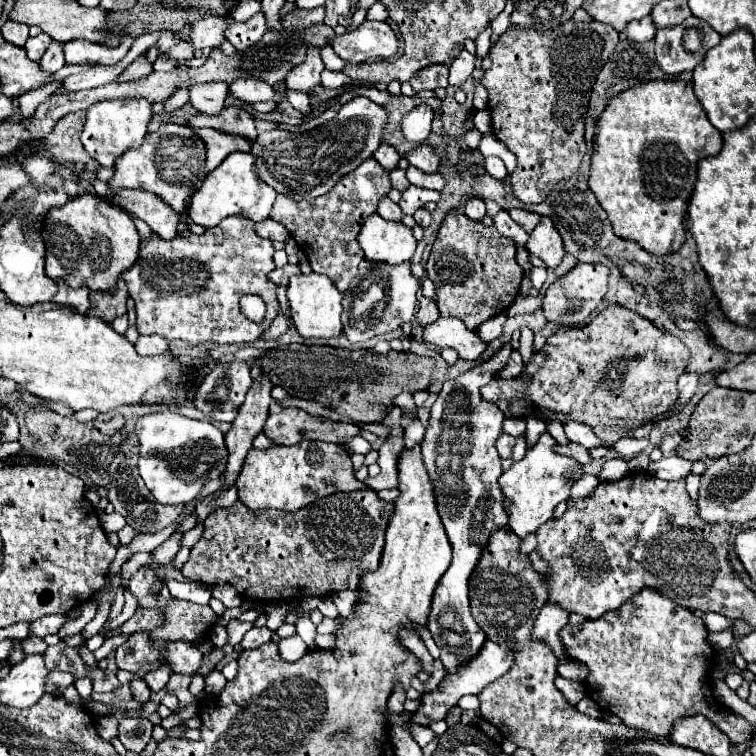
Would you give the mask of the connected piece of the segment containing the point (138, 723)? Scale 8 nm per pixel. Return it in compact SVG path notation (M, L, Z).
M124 718L118 726L118 740L130 752L142 752L152 738L152 722L148 718Z

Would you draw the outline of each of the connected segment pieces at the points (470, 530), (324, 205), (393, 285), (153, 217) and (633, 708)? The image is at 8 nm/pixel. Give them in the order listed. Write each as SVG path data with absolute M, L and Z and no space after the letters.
M504 346L488 362L478 364L458 378L446 380L442 384L422 442L424 464L432 478L438 512L454 552L450 568L444 572L434 590L432 610L428 616L428 630L432 632L432 638L442 652L440 660L448 672L456 672L460 662L476 656L480 646L486 642L484 632L474 622L470 612L470 574L476 568L476 562L480 560L480 554L492 532L504 528L508 516L504 512L504 496L498 486L502 468L500 456L496 452L496 438L502 434L504 414L496 404L484 402L478 390L482 384L488 384L496 378L496 372L508 362L510 352L512 348Z
M368 158L356 170L340 178L340 182L320 198L296 202L288 196L278 196L270 210L270 218L284 224L300 250L306 254L314 272L328 276L340 292L346 292L358 274L358 264L362 262L362 250L358 248L356 236L364 220L376 212L380 198L388 196L390 188L392 184L388 172L382 170L374 158Z
M382 264L380 266L380 272L384 272L388 280L388 302L380 316L380 322L376 322L376 326L370 326L370 330L348 328L346 330L348 338L362 342L372 336L392 332L400 328L404 322L412 320L416 312L416 300L418 300L416 294L420 290L420 282L411 274L411 266L412 264L398 264L398 266Z
M122 190L112 198L112 206L126 210L130 216L144 220L156 236L164 240L176 238L178 232L178 214L168 208L156 194L144 190Z
M650 588L634 594L618 610L602 614L600 620L586 620L580 626L566 624L560 630L560 640L564 640L568 656L588 668L584 680L586 694L600 710L620 716L626 726L648 730L654 736L668 736L678 718L704 714L732 742L748 740L752 724L714 702L710 682L706 680L710 668L708 656L714 650L706 636L708 632L700 616Z

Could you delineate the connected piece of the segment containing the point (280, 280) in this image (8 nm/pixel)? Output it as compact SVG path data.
M286 264L282 268L276 268L268 274L268 280L272 280L274 284L278 286L288 286L288 278L294 276L294 274L300 274L300 268L296 264Z

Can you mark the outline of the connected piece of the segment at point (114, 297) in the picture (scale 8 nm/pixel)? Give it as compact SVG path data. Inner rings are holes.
M122 280L118 282L116 292L90 292L90 296L92 296L92 308L88 310L90 316L104 318L104 322L114 322L114 318L126 312L128 290Z

